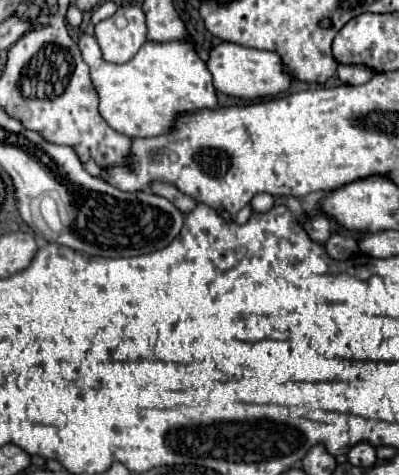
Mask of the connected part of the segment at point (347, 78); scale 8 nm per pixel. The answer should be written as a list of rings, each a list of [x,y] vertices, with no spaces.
[[[338,65],[338,77],[346,85],[362,85],[374,77],[374,69],[366,65]]]

